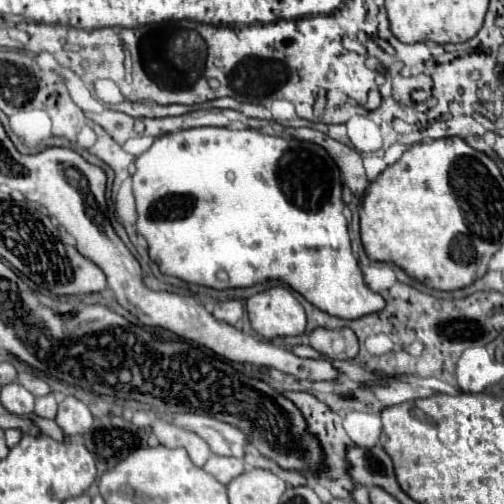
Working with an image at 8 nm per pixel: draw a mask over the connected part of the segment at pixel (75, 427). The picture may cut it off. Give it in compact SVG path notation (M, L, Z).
M67 396L59 404L59 412L57 412L55 422L61 426L61 430L67 436L83 436L83 434L91 432L93 416L81 400L77 400L75 396Z

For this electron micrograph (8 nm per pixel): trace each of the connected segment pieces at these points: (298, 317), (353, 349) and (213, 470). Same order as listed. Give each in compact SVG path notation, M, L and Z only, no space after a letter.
M269 288L247 300L247 314L253 330L265 338L299 336L305 332L307 318L299 300L289 288Z
M317 328L309 334L309 342L317 352L325 354L331 360L355 358L359 352L359 340L351 328L339 328L339 330Z
M211 456L205 464L205 472L215 476L221 484L229 484L233 478L245 472L243 460L227 458L227 456Z

